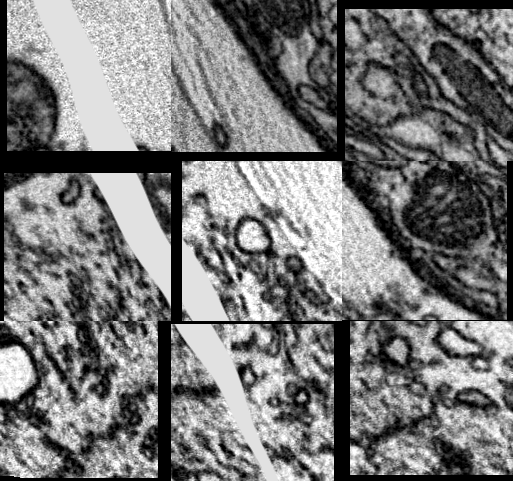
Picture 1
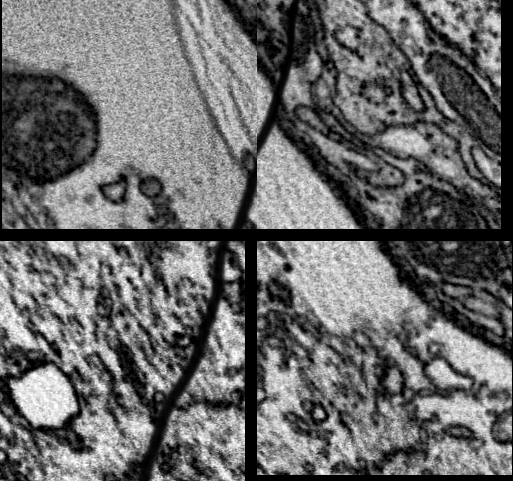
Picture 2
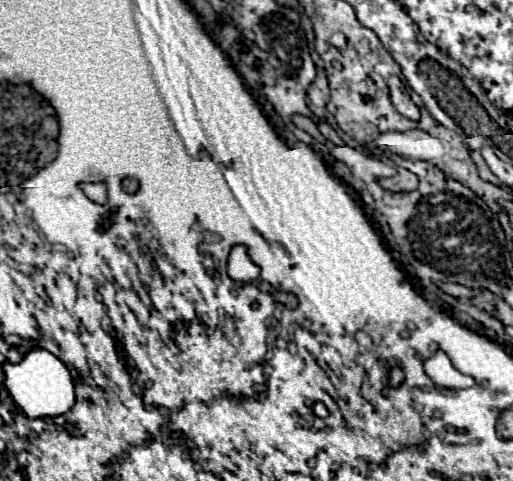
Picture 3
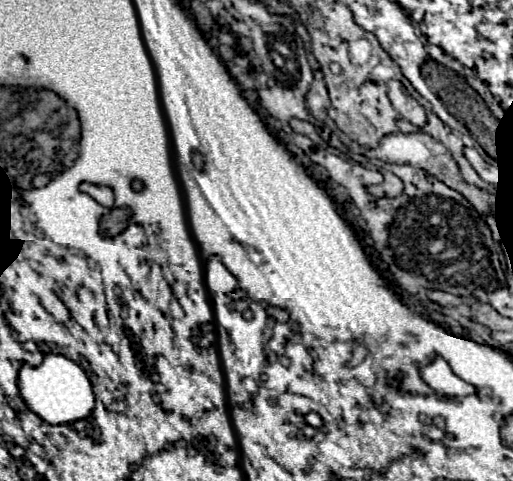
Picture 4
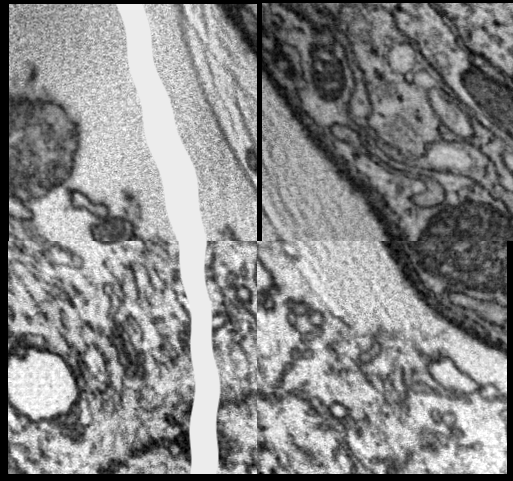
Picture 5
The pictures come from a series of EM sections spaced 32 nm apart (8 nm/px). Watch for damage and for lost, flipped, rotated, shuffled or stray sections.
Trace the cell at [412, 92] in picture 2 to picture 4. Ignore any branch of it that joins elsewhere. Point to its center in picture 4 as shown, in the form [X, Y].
[402, 103]

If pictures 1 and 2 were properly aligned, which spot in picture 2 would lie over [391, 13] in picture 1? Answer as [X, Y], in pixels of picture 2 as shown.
[389, 20]

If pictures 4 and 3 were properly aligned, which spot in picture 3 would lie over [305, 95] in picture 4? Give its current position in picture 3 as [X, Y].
[307, 91]

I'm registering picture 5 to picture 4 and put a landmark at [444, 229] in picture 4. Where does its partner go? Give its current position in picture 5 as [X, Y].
[481, 238]

